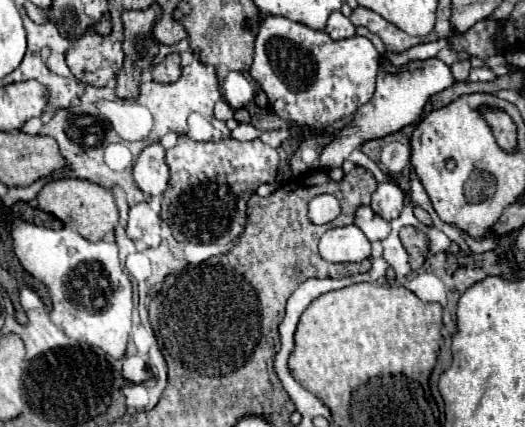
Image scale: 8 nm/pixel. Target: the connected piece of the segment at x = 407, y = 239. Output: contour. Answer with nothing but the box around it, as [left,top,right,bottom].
[399,226,429,270]

